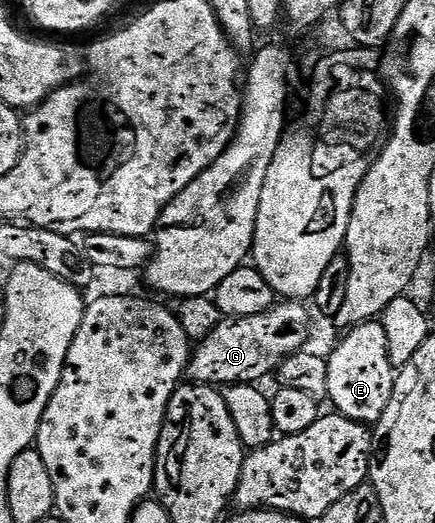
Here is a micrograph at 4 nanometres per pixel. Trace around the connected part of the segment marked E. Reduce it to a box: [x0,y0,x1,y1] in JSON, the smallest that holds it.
[327,320,396,425]

